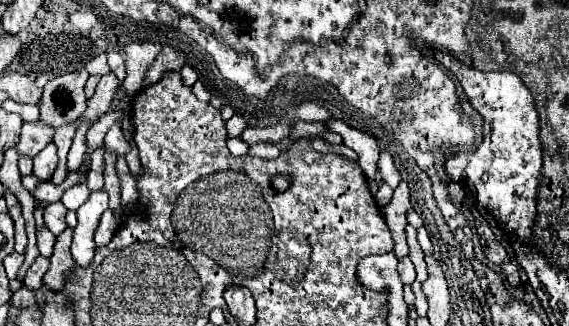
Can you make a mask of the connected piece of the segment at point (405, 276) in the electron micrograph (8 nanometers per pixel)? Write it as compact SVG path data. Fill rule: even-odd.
M408 257L400 259L398 261L398 273L400 273L400 279L404 285L410 285L414 279L416 279L416 271L414 271L414 265Z

